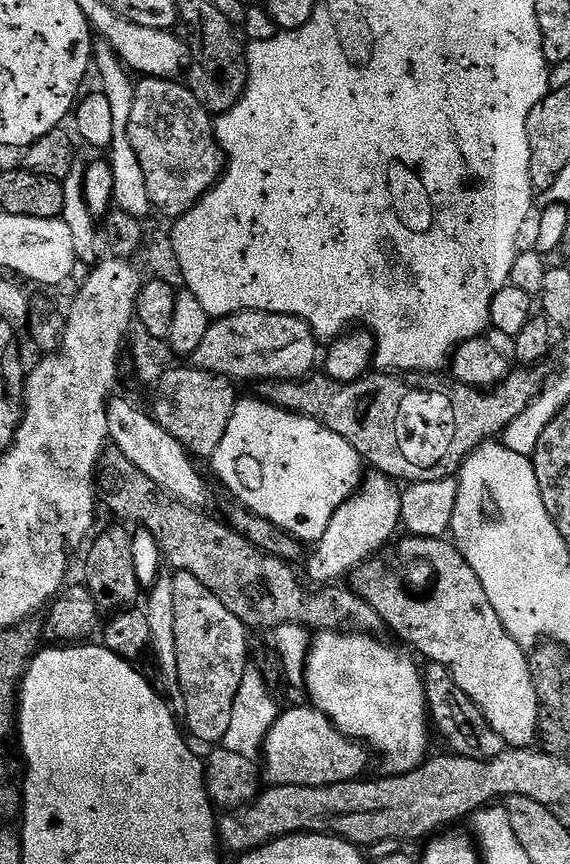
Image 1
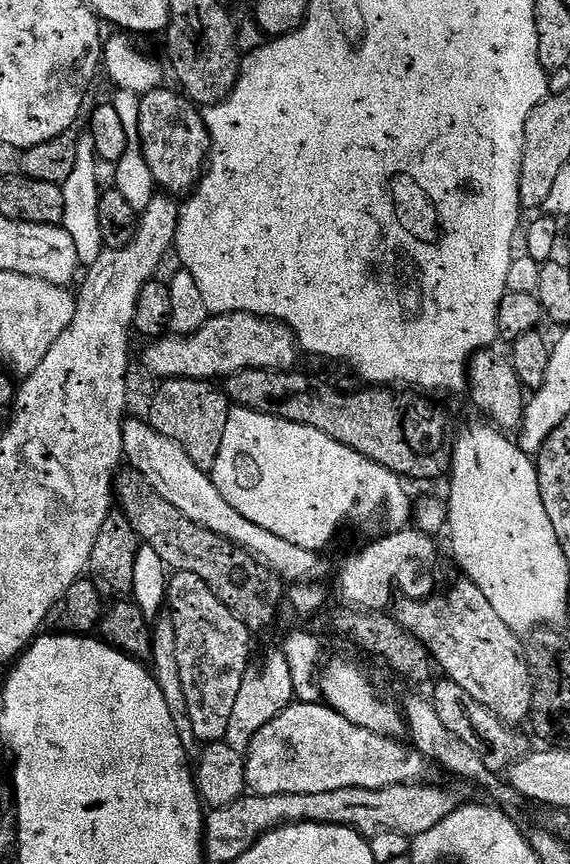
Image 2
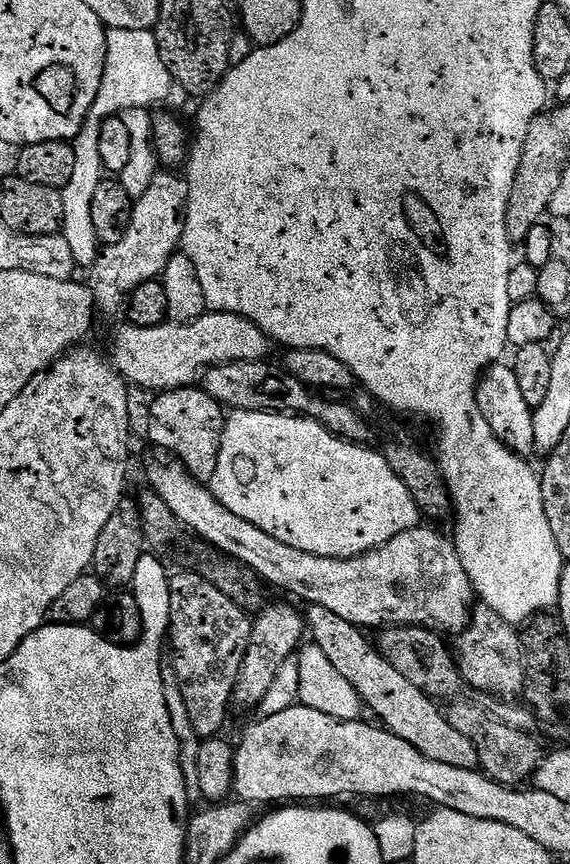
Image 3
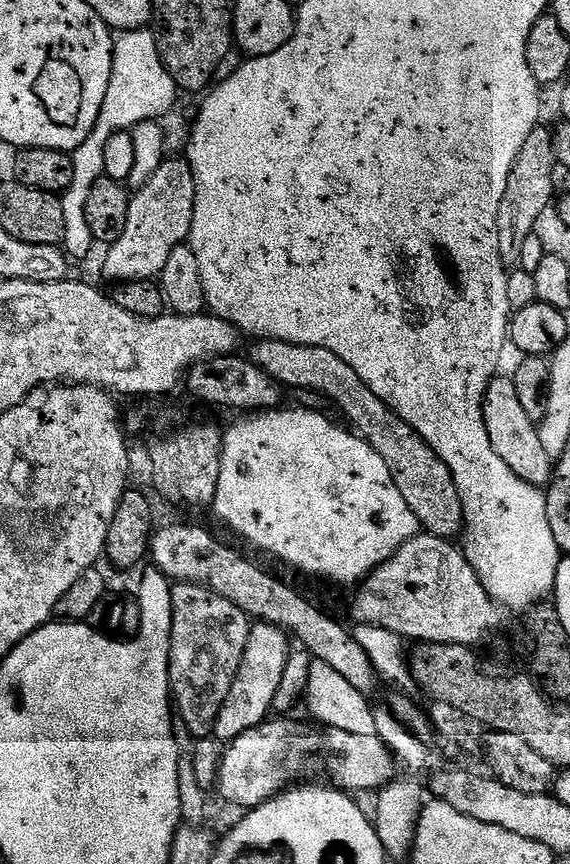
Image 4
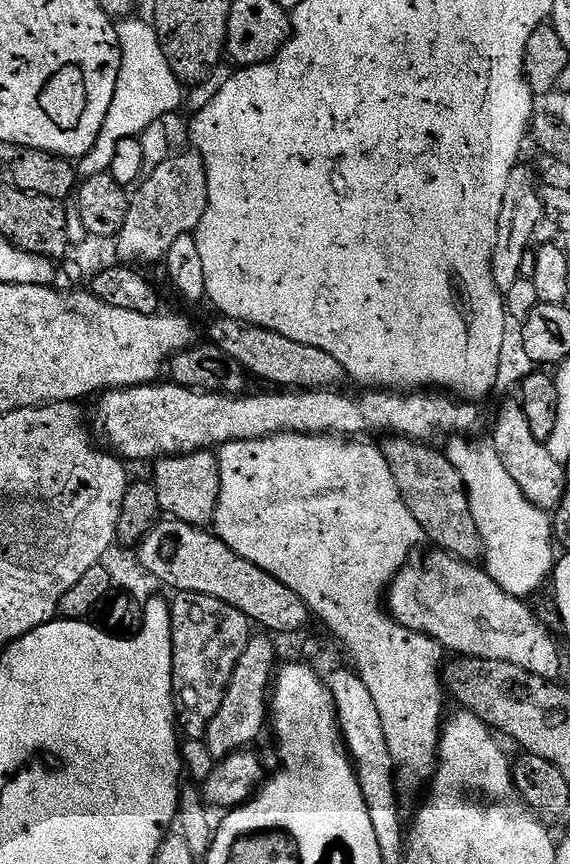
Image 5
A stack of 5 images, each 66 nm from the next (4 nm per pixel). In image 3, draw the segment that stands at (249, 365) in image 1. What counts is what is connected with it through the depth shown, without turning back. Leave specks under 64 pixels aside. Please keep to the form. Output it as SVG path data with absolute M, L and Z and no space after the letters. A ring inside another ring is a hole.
M211 310L199 316L197 320L191 320L188 324L166 323L158 326L143 328L125 323L124 328L116 332L112 340L112 352L110 359L116 371L128 381L129 385L140 388L149 388L152 394L169 392L175 388L191 388L203 377L208 369L214 366L222 366L230 362L254 362L255 360L268 360L268 351L274 348L273 341L268 339L260 327L238 314L229 312L213 312Z

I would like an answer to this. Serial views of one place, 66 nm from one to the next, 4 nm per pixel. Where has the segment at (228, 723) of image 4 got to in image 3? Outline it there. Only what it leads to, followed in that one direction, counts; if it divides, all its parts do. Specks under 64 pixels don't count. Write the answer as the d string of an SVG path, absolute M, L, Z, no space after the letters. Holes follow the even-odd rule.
M271 604L265 607L262 615L253 621L251 637L248 639L247 652L243 656L243 668L239 672L239 682L235 686L233 703L239 708L259 707L264 696L277 680L278 670L285 660L296 654L306 634L303 613L290 604Z

